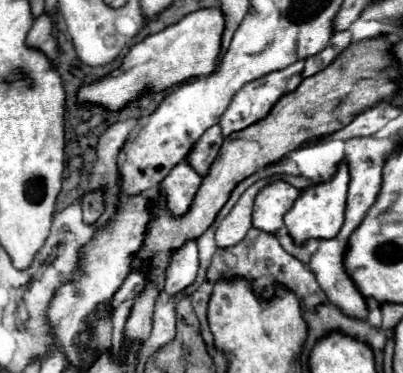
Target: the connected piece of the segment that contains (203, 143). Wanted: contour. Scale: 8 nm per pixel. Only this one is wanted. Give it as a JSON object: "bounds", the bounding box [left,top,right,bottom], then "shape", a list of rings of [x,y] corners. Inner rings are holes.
{"bounds":[188,126,224,176],"shape":[[[212,126],[206,130],[206,134],[202,134],[202,138],[196,142],[192,152],[188,154],[190,164],[194,166],[194,170],[200,176],[206,176],[210,172],[210,166],[214,164],[216,156],[220,154],[222,142],[224,142],[224,138],[220,132],[220,126]]]}

